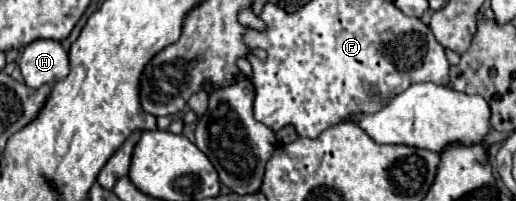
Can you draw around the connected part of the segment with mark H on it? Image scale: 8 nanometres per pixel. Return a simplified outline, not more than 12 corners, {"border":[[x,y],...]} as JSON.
{"border":[[38,39],[22,51],[20,73],[32,89],[70,73],[58,41]]}

